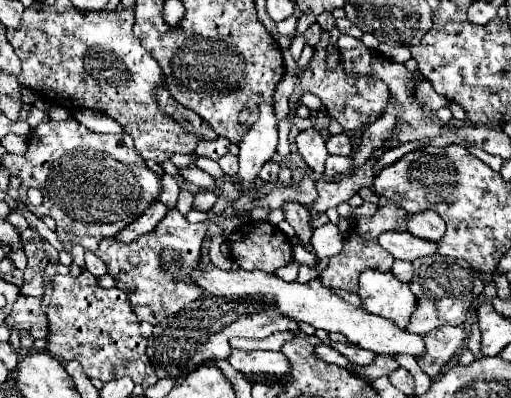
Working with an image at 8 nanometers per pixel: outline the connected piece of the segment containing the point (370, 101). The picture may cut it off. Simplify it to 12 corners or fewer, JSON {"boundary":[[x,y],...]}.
{"boundary":[[323,31],[301,89],[345,129],[373,123],[387,107],[381,79],[355,77],[341,57],[327,69]]}

